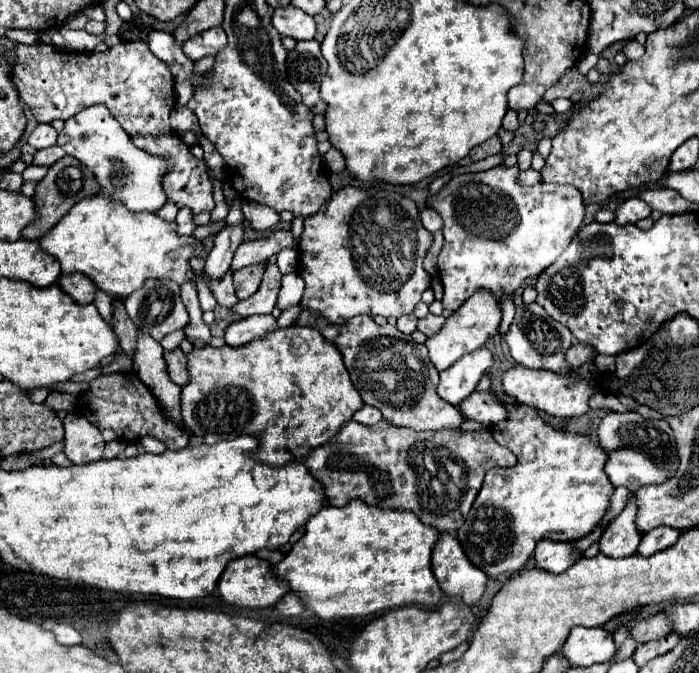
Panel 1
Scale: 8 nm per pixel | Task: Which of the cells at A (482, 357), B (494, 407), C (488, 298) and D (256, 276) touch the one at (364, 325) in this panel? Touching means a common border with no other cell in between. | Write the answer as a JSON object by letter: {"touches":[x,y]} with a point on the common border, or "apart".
{"A":{"touches":[442,396]},"B":{"touches":[461,412]},"C":{"touches":[430,359]},"D":"apart"}

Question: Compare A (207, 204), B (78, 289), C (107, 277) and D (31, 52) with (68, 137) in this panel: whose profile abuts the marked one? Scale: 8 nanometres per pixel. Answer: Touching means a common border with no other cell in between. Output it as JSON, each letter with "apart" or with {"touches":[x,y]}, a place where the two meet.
{"A":{"touches":[160,155]},"B":"apart","C":{"touches":[125,205]},"D":{"touches":[110,113]}}

